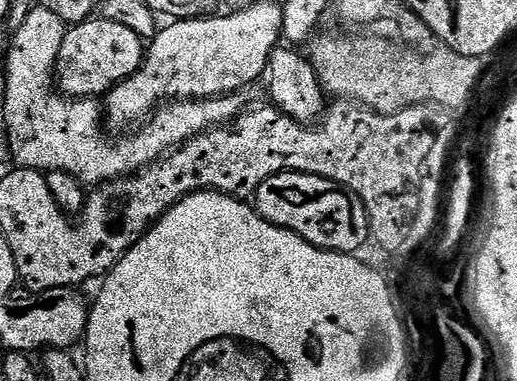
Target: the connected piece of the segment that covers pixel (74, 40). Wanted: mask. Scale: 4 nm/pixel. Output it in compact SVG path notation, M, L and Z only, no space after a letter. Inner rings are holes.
M92 17L84 23L68 26L67 35L61 41L61 53L55 62L55 78L60 92L68 99L95 99L106 96L118 83L125 81L143 65L145 58L145 40L137 37L133 29L126 25L116 25L113 21L105 21L101 17Z

